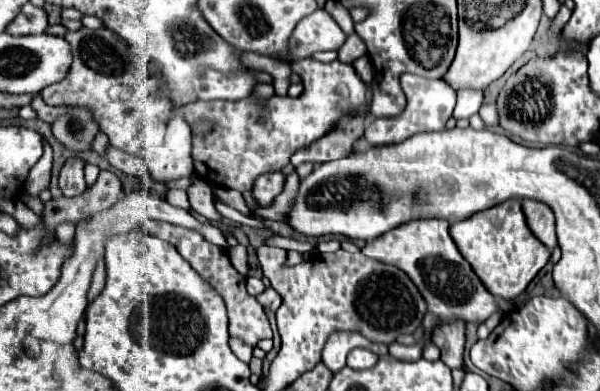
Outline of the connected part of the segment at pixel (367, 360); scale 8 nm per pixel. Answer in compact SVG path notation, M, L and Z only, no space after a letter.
M356 347L348 353L348 365L352 369L368 369L372 367L374 363L378 361L378 355L372 353L370 349L364 349L364 347Z

